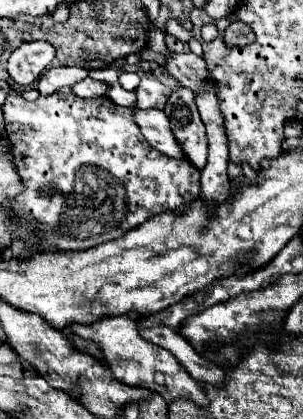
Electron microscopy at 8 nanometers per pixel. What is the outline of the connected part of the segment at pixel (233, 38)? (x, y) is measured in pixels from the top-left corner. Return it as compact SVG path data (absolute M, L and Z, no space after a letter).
M232 22L226 30L226 42L230 46L246 46L255 40L254 32L244 22Z

